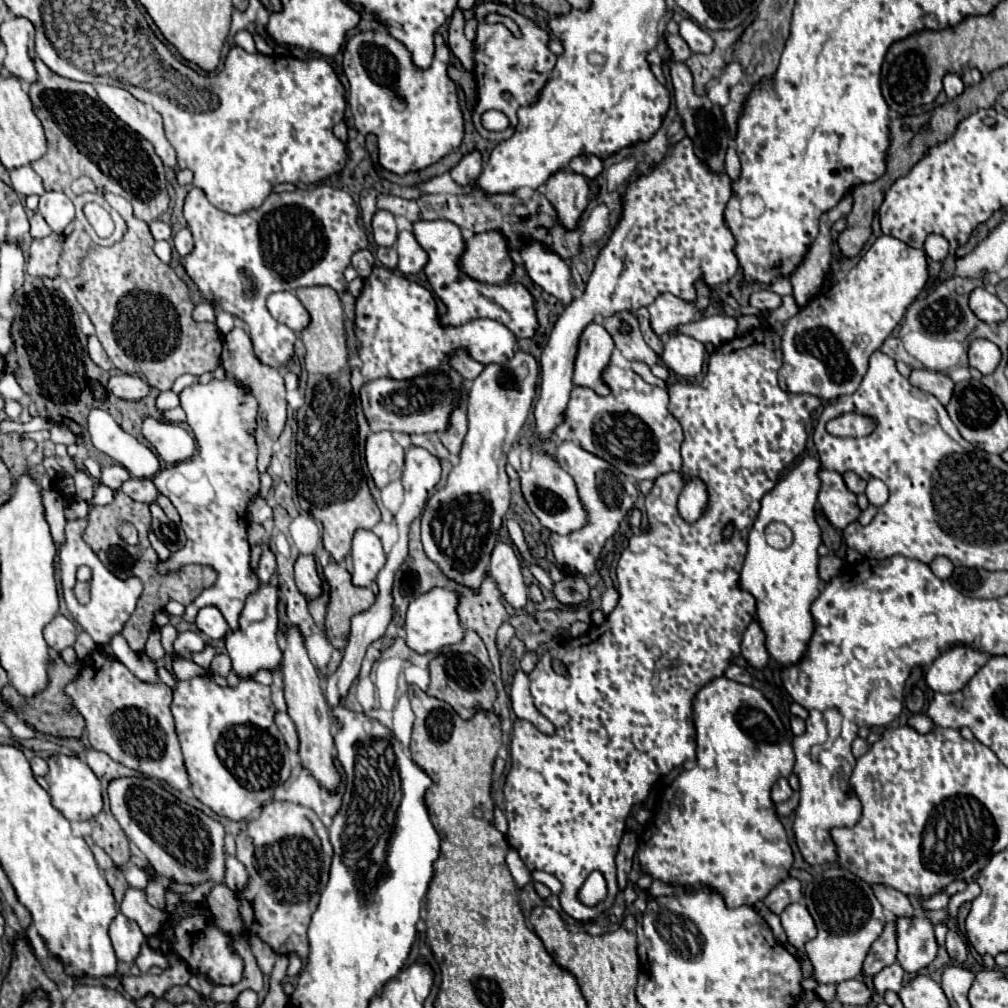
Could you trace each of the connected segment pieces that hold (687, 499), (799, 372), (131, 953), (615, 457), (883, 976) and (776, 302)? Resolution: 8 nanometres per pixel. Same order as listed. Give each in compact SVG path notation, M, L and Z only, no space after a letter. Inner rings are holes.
M685 476L685 486L679 496L681 518L689 524L697 522L705 514L707 504L709 504L709 494L707 494L707 486L703 484L703 480Z
M881 236L861 256L859 264L853 266L843 278L829 286L829 292L821 292L817 300L803 306L797 316L775 322L773 328L781 338L783 366L779 368L779 386L791 394L811 394L819 400L835 400L843 394L853 394L865 372L869 356L881 348L885 338L901 322L907 306L917 298L927 282L927 256L925 250L911 248L893 236Z
M117 912L117 916L113 918L113 922L109 926L109 936L111 936L117 958L131 964L137 958L141 942L143 942L143 934L141 934L141 928L137 926L137 922L133 922L127 916L123 916L121 912Z
M605 366L603 382L609 386L607 396L595 394L591 388L575 386L565 412L565 422L555 430L559 440L573 440L591 454L615 464L623 474L641 480L657 480L667 472L681 470L683 428L669 412L669 394L663 388L647 384L633 370Z
M895 962L887 968L883 968L875 978L873 978L873 988L879 996L885 996L887 990L893 990L893 992L899 992L903 984L903 968Z
M759 290L759 292L753 292L751 296L749 296L749 306L753 306L753 308L759 308L759 310L775 310L775 308L779 308L781 306L781 296L779 294L775 294L775 292L771 292L771 290Z

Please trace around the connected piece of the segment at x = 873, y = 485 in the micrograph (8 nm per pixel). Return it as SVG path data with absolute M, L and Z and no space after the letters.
M875 478L869 480L865 494L867 494L869 502L871 502L873 506L877 506L877 508L881 508L881 506L889 500L889 490L887 490L887 486L885 486L881 480L875 480Z

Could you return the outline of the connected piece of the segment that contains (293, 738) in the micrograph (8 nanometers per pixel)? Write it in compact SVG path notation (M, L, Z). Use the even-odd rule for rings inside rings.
M277 712L275 722L277 722L281 734L285 736L285 742L287 742L287 746L289 746L289 750L291 750L291 752L297 752L297 750L299 750L299 736L297 736L297 728L295 728L293 720L291 720L285 712Z

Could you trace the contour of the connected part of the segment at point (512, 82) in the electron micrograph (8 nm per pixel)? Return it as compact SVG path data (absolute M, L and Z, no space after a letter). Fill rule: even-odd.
M481 2L475 8L475 18L479 20L479 26L477 26L477 38L475 38L475 68L473 68L473 76L477 82L477 106L473 110L473 124L483 138L493 140L493 142L501 142L501 140L507 140L515 134L517 110L521 106L531 106L539 100L539 94L547 86L551 70L555 68L557 56L549 50L549 32L539 28L533 20L525 18L523 14L517 14L507 4ZM489 12L501 12L505 16L513 18L519 24L523 36L515 38L503 24L487 24L483 18ZM491 108L507 114L507 118L509 118L507 130L489 132L483 128L481 114Z

